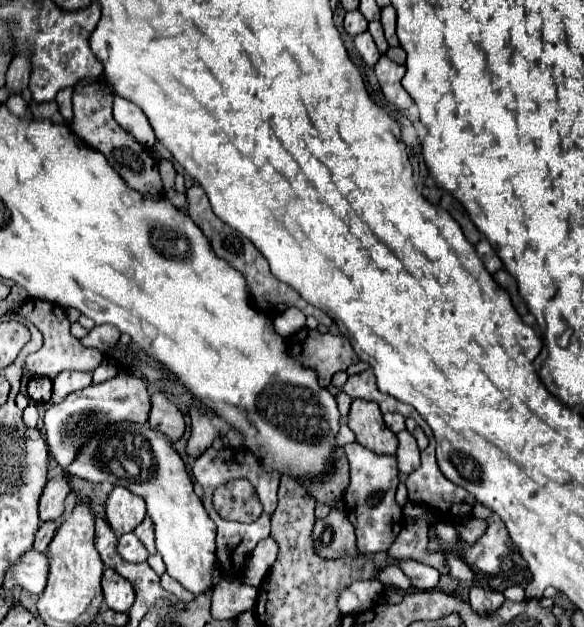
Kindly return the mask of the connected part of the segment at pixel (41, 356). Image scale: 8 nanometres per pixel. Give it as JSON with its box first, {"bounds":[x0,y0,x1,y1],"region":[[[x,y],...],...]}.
{"bounds":[20,299,104,379],"region":[[[26,299],[22,303],[20,311],[26,319],[30,319],[38,327],[38,331],[44,337],[44,345],[36,353],[30,353],[24,361],[24,369],[30,371],[32,375],[54,379],[60,371],[66,371],[66,369],[70,369],[70,371],[94,371],[100,365],[100,361],[104,359],[98,349],[86,349],[78,339],[74,339],[70,335],[70,321],[68,321],[66,311],[62,307],[48,303],[48,301]]]}

